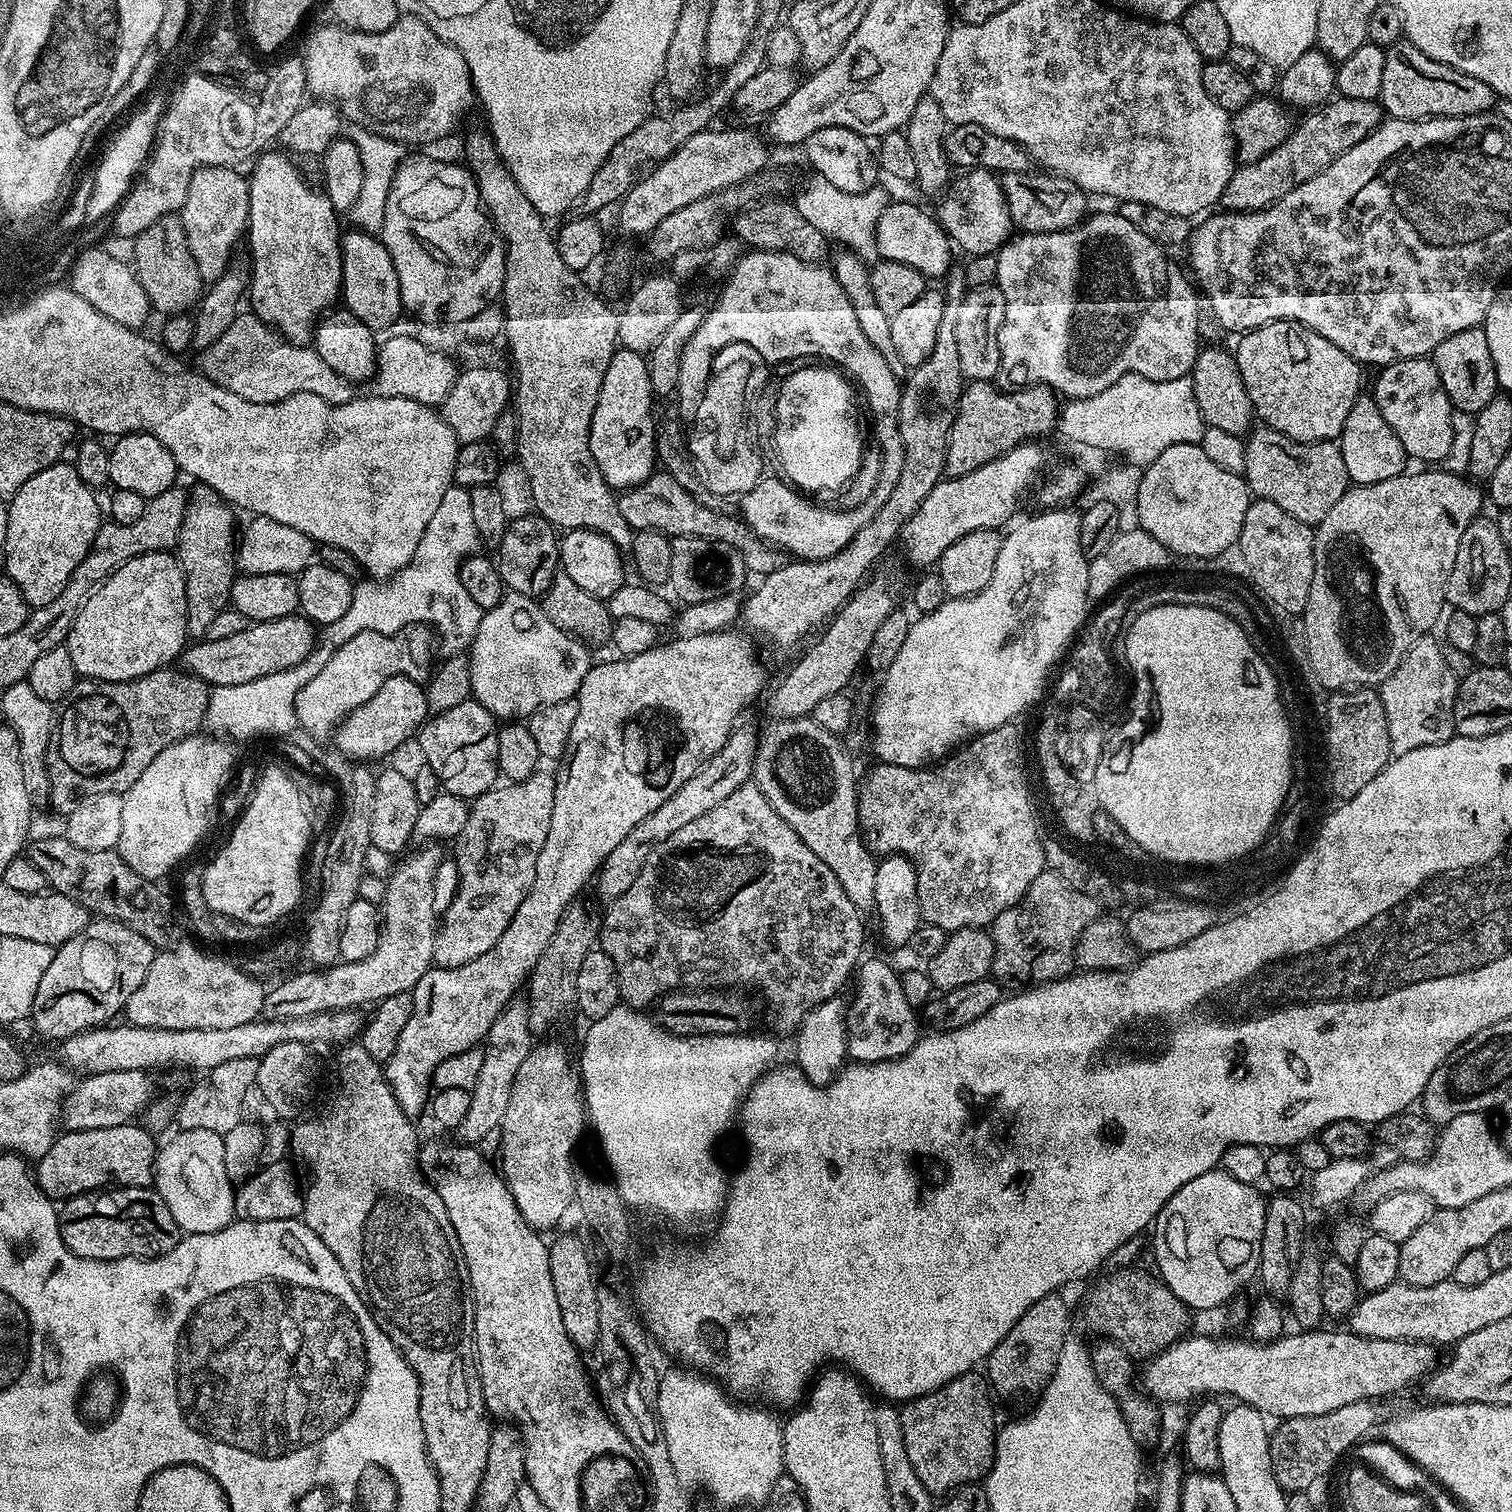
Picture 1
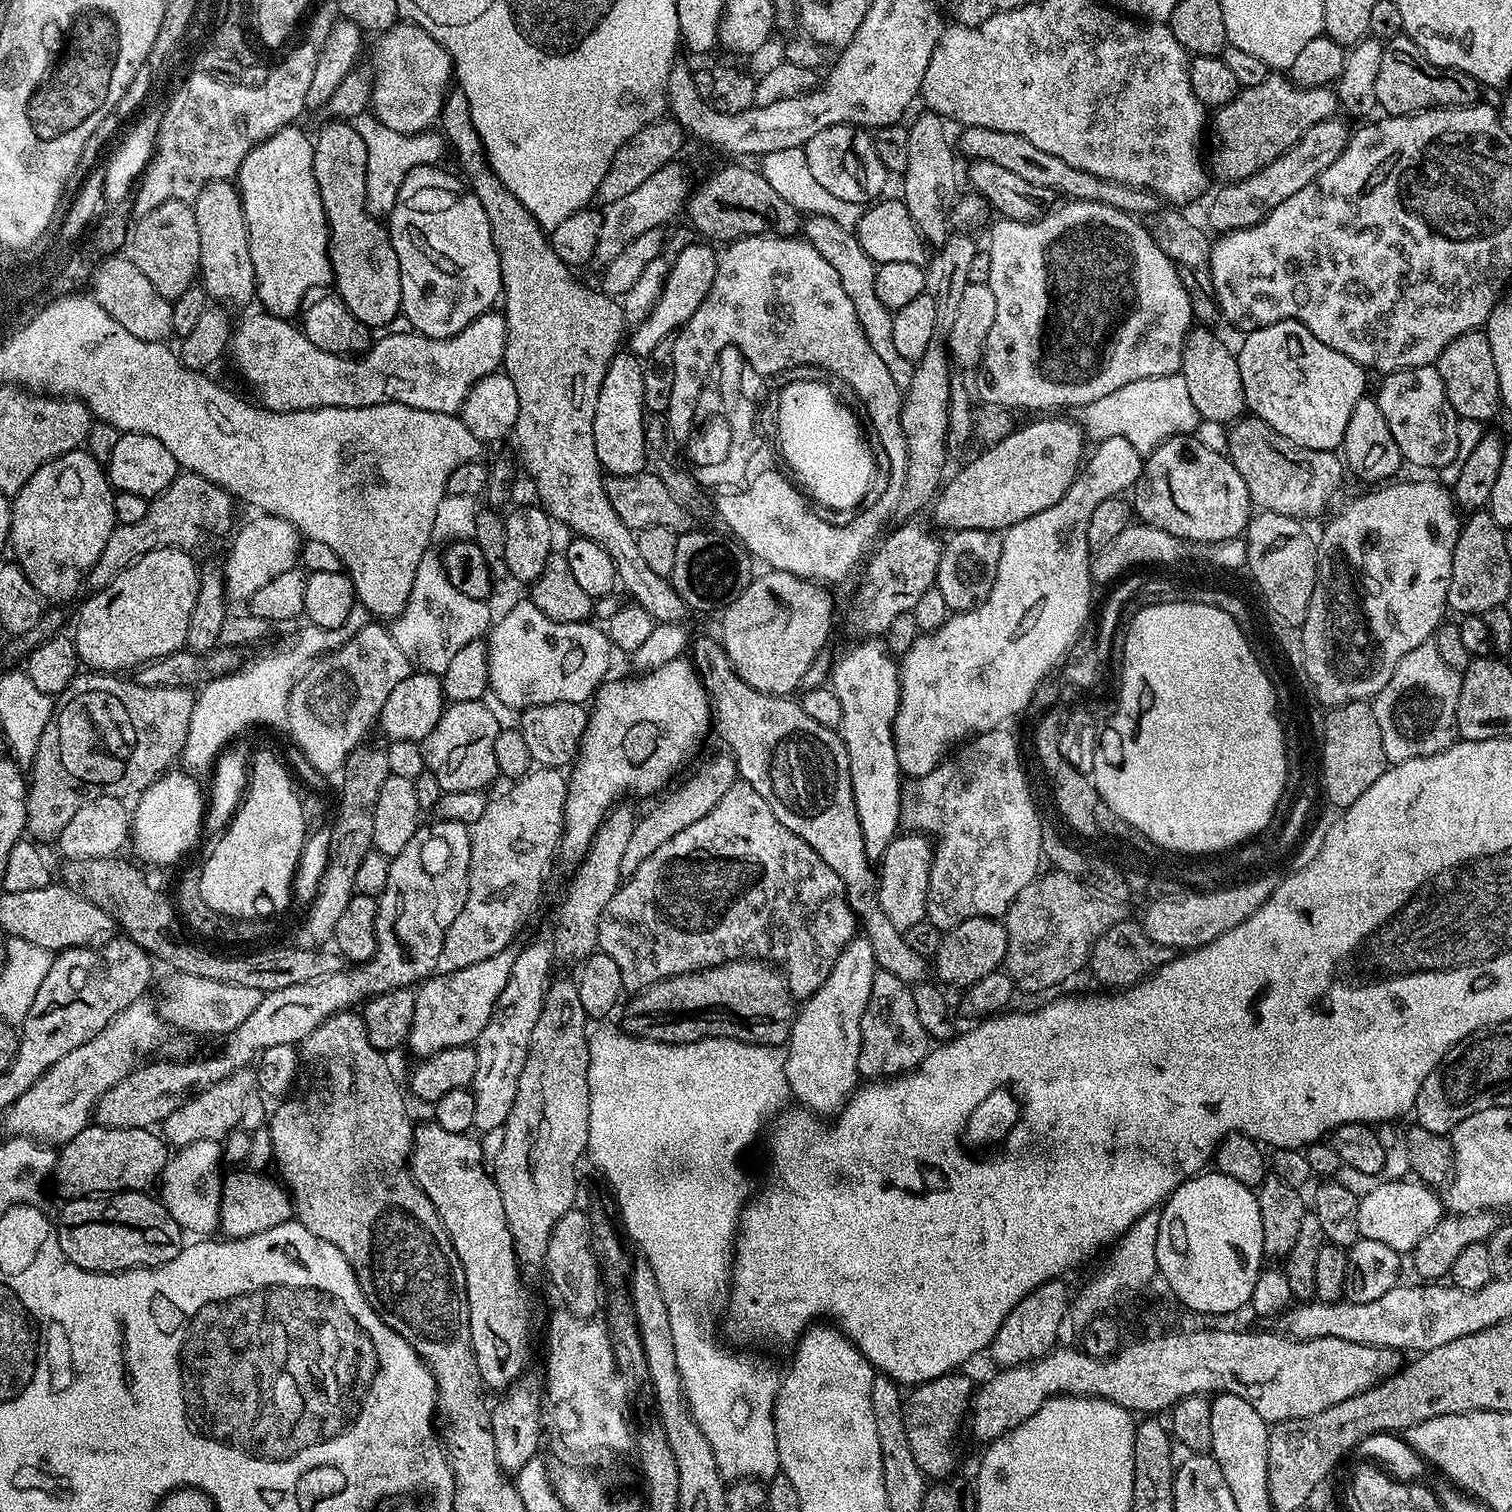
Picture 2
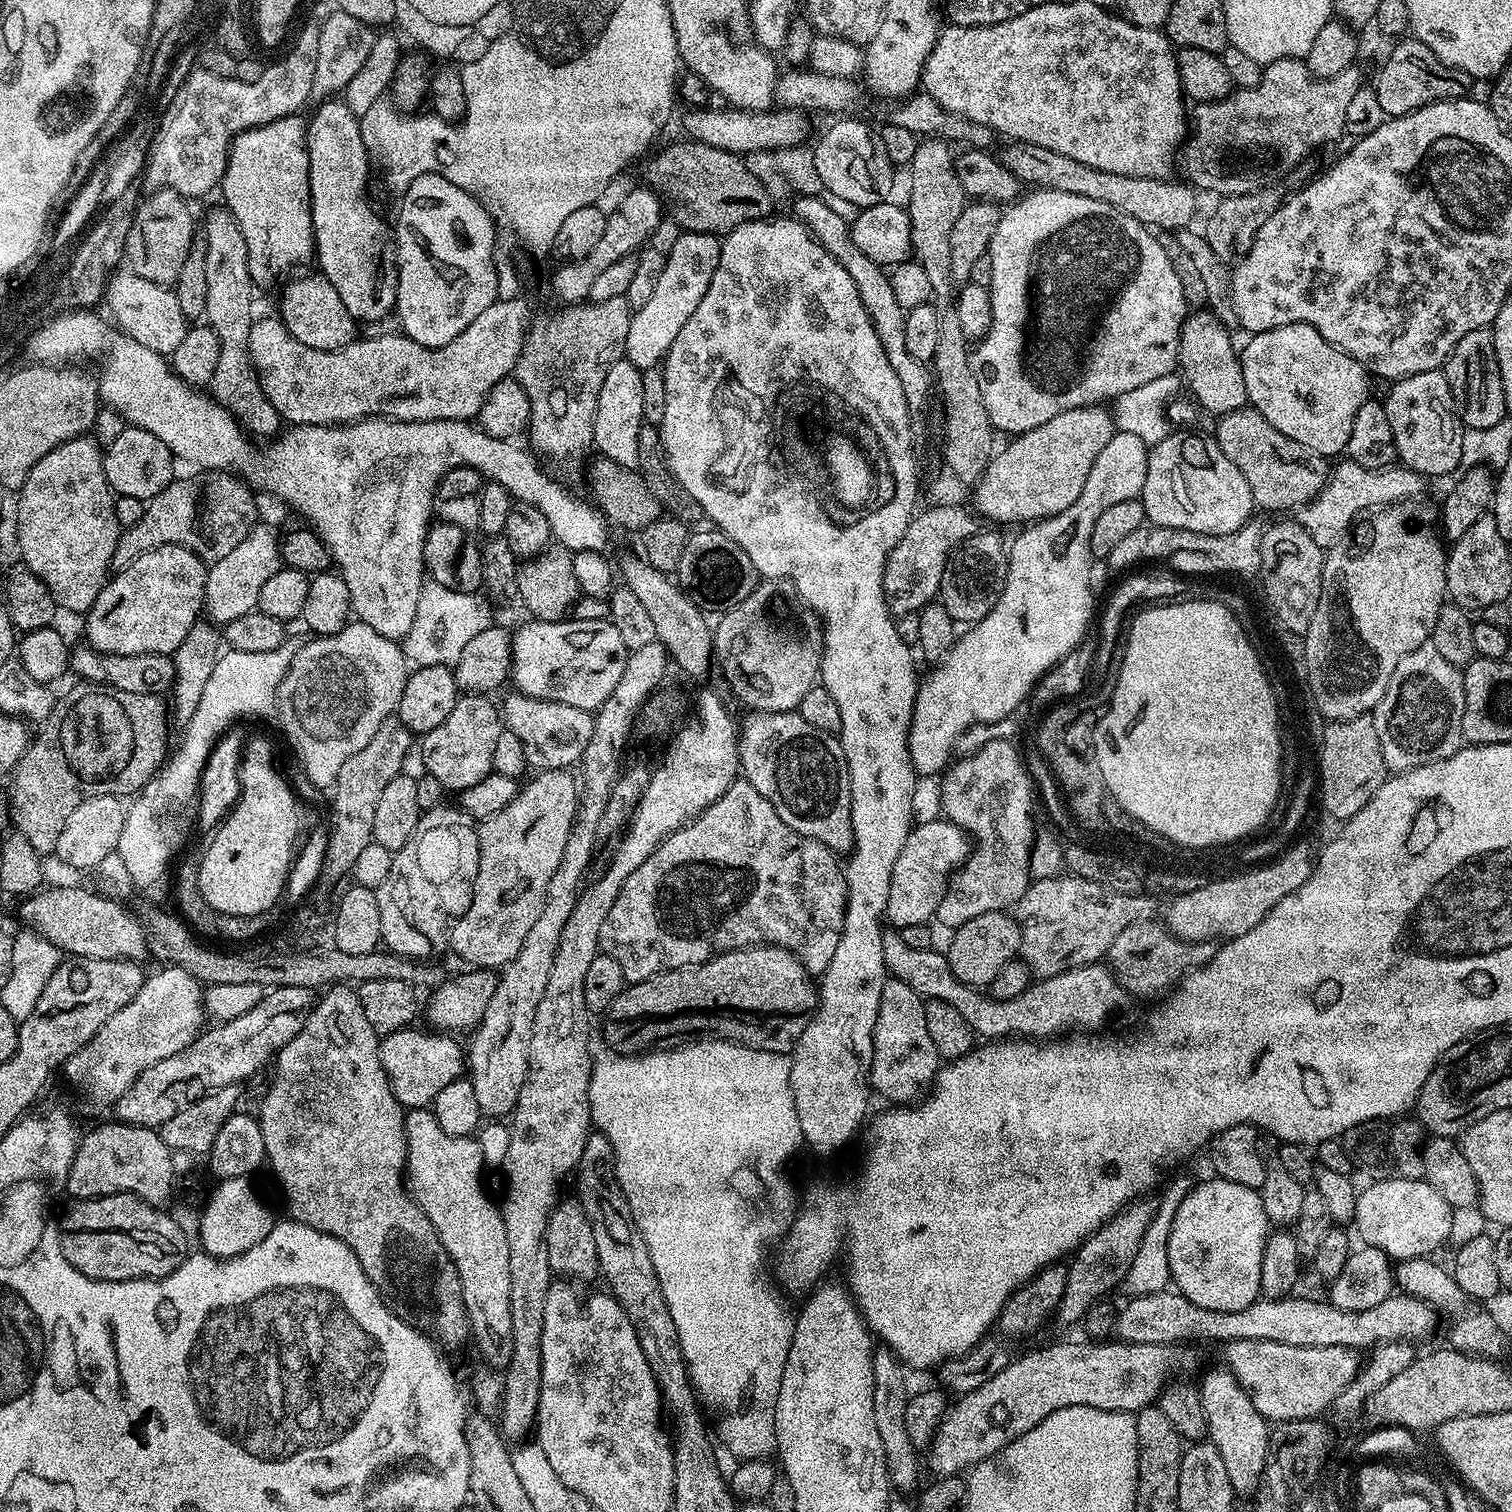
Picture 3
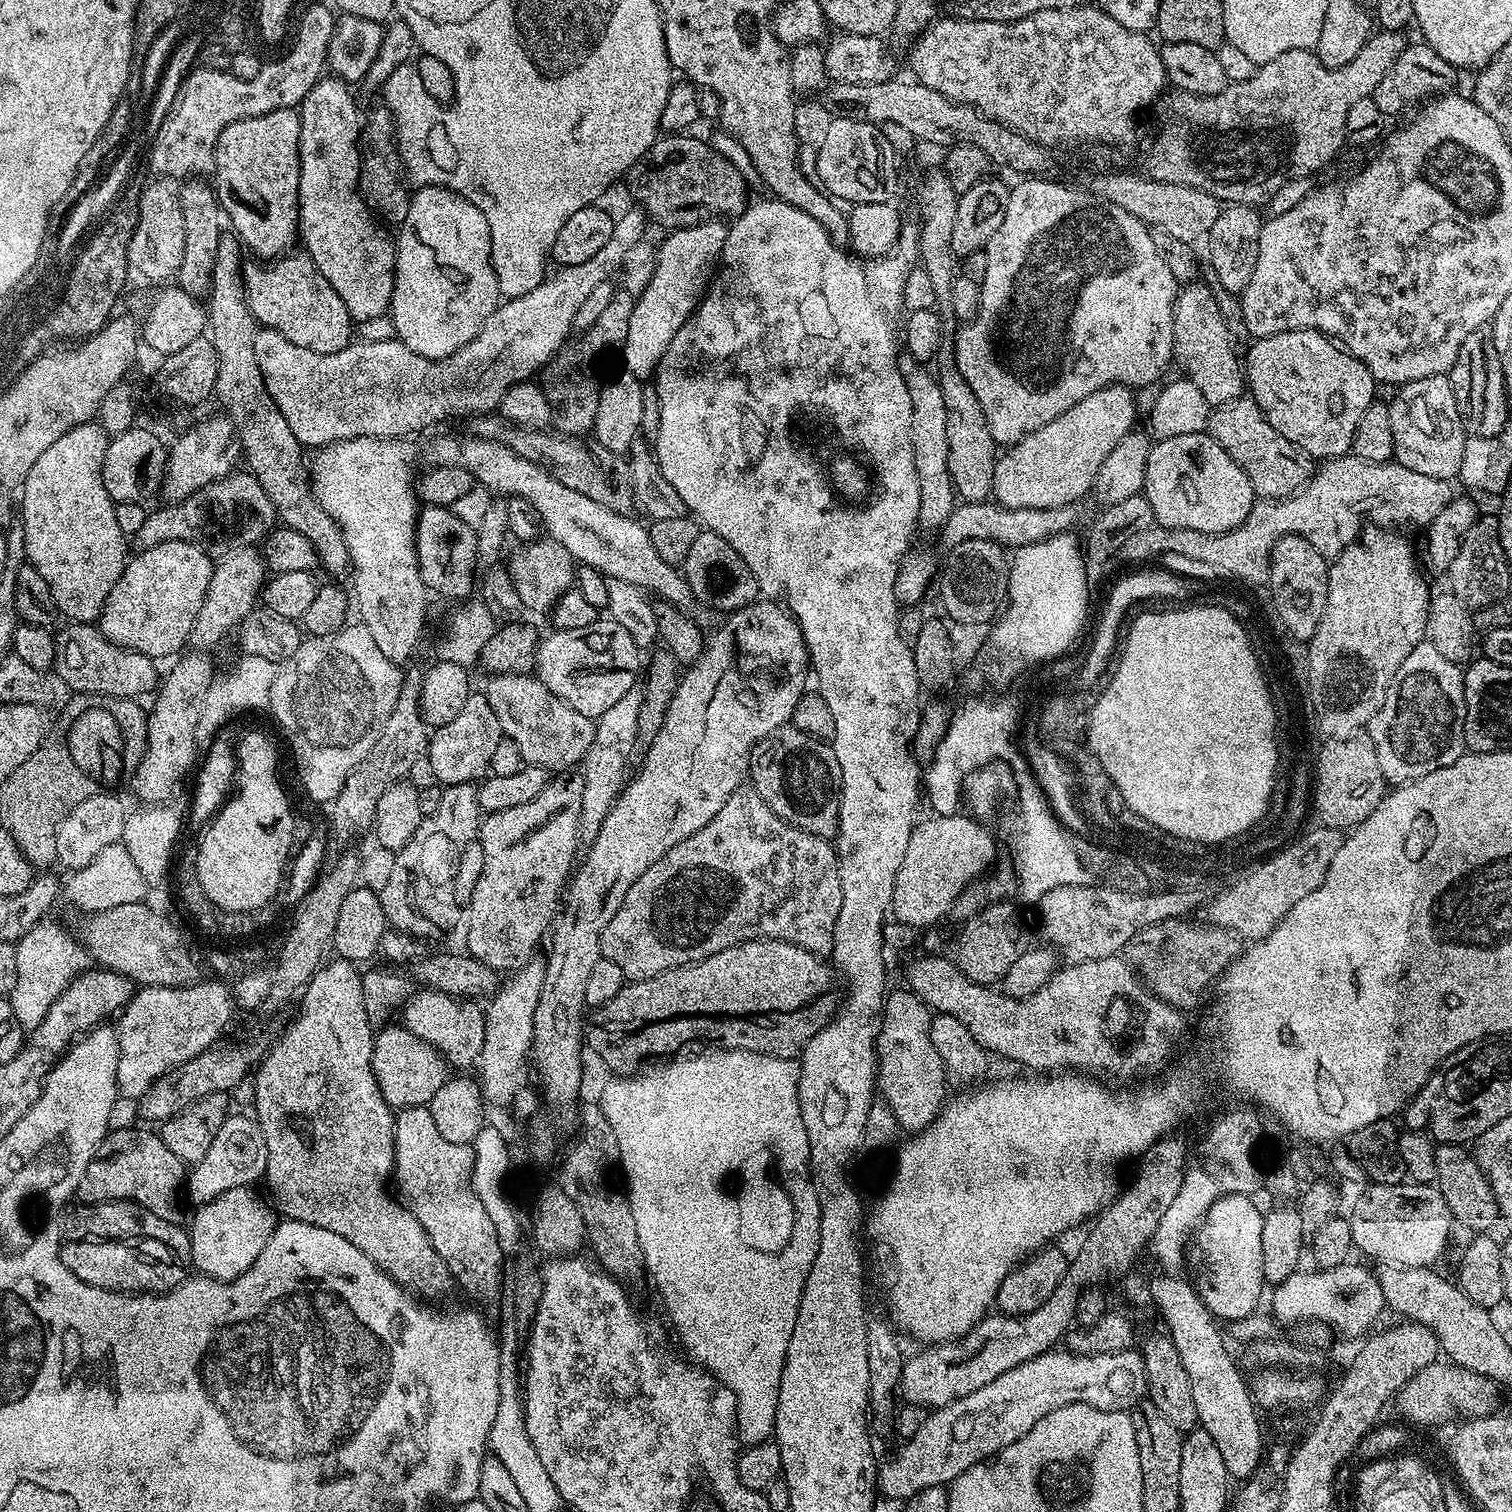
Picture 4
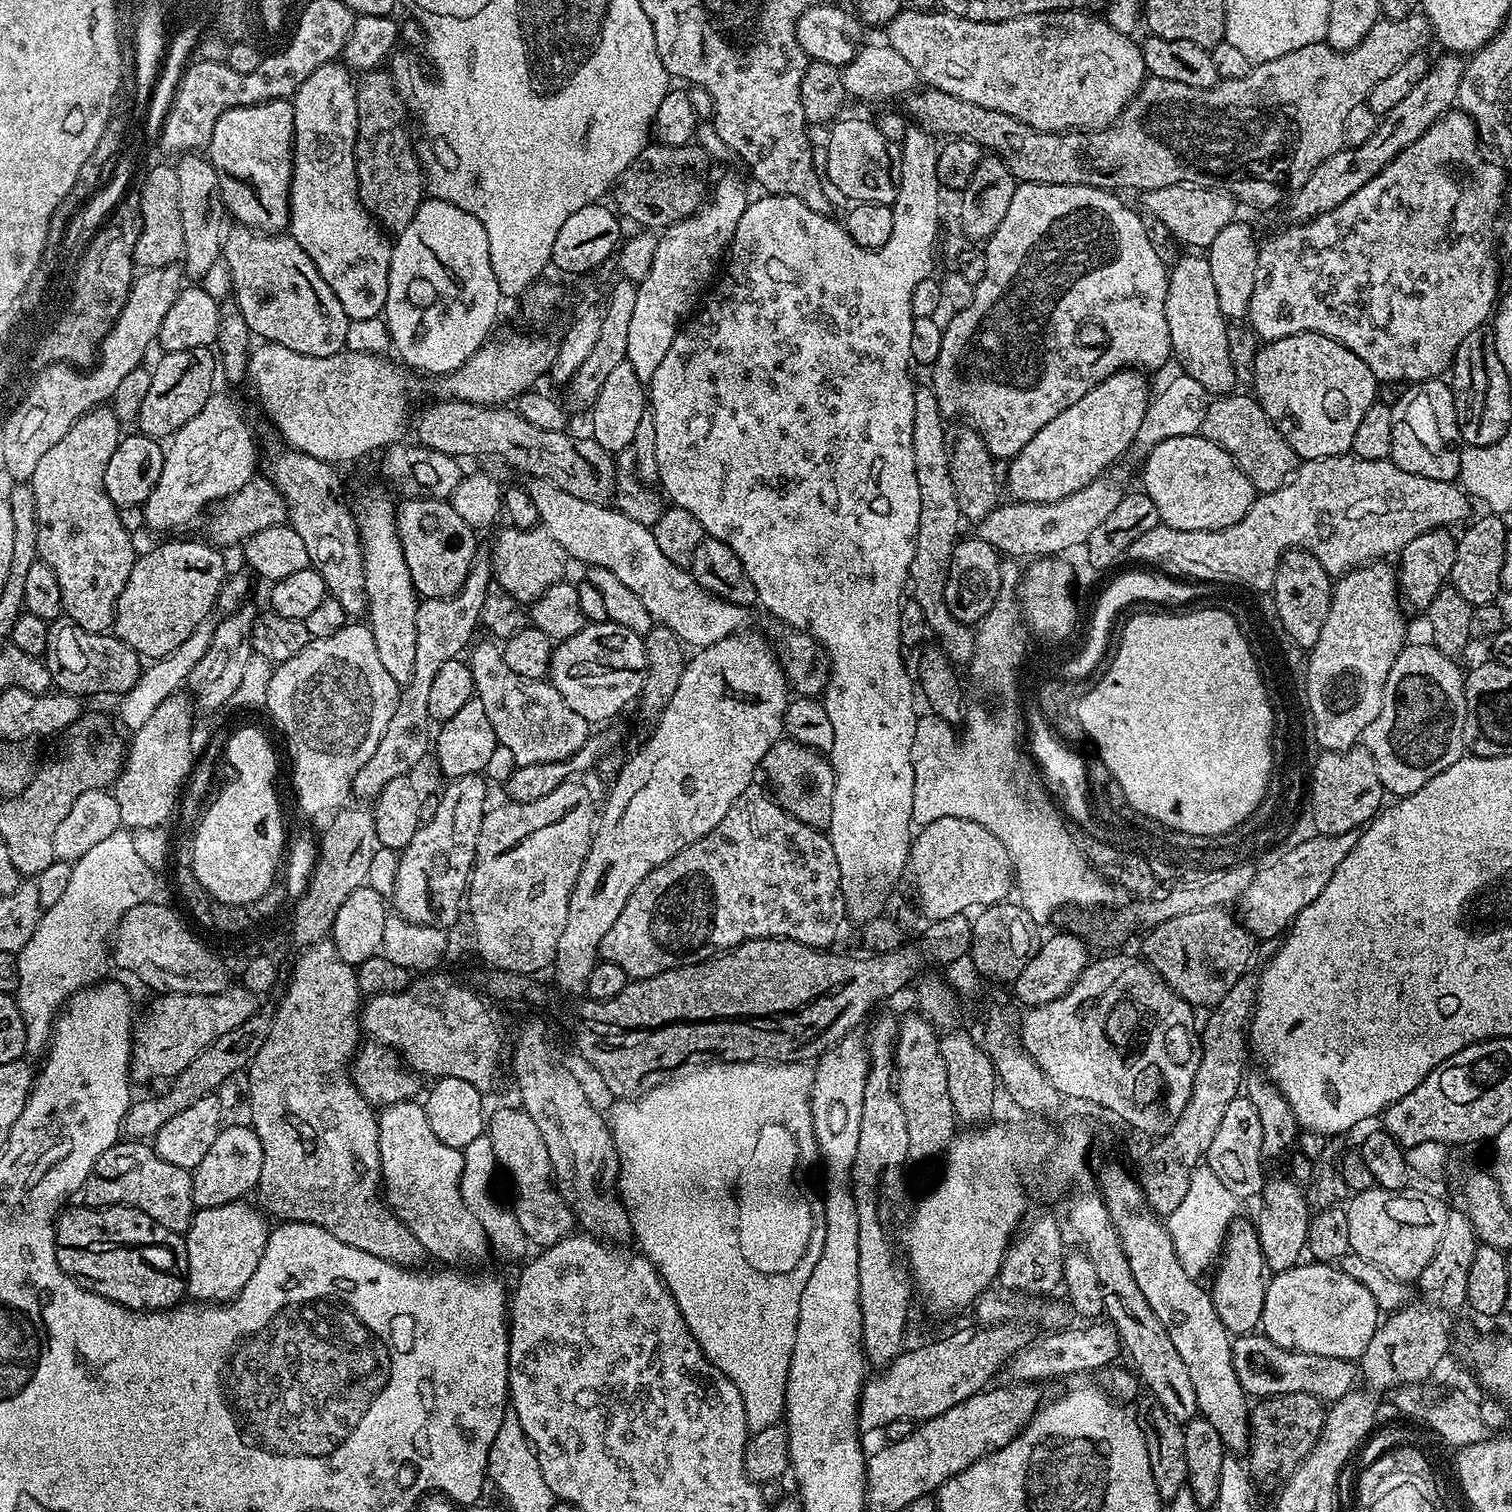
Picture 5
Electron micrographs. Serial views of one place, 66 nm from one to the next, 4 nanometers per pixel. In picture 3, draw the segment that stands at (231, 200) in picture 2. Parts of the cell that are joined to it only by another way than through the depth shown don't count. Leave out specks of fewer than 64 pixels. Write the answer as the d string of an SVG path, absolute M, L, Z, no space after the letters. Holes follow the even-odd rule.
M220 206L205 218L204 228L202 224L202 238L206 242L206 310L204 316L206 317L207 327L212 328L218 334L218 342L220 343L218 370L214 370L210 395L231 416L235 416L236 421L240 423L245 433L251 434L253 437L275 437L281 431L282 417L278 414L278 410L274 410L270 398L266 398L256 368L252 365L252 351L248 349L250 346L250 330L254 319L254 313L252 313L254 285L250 278L250 262L246 254L246 238L242 238L242 230L238 226L236 219L232 217L231 212Z

